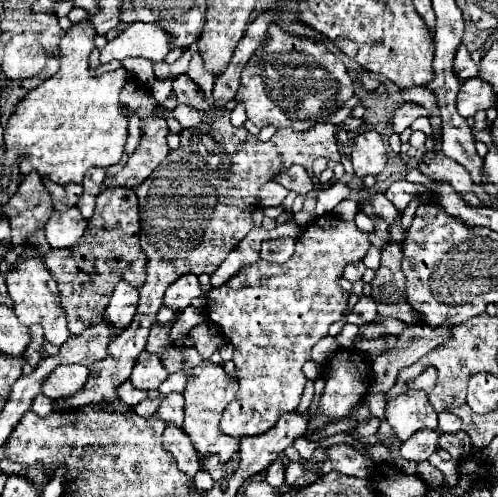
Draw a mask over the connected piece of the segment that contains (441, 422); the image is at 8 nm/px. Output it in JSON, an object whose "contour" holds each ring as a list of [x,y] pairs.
{"contour":[[[450,412],[438,414],[438,432],[458,432],[458,430],[460,430],[458,416],[454,416]]]}

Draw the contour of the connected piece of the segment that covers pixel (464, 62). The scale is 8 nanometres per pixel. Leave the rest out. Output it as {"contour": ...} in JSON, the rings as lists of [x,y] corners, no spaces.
{"contour":[[[462,46],[456,56],[454,56],[454,72],[456,76],[460,76],[460,80],[468,80],[468,78],[474,78],[478,74],[478,68],[476,68],[476,62],[470,58],[470,52]]]}

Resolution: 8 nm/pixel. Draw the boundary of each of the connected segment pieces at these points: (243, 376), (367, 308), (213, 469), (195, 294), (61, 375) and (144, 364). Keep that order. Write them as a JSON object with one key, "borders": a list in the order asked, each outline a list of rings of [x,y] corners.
{"borders":[[[[320,216],[310,222],[296,238],[294,254],[284,264],[270,264],[264,260],[244,264],[222,286],[210,288],[206,296],[206,314],[208,320],[212,320],[234,346],[232,362],[236,364],[240,384],[236,400],[232,400],[222,412],[222,434],[242,438],[268,432],[284,412],[292,412],[298,408],[306,384],[302,364],[310,360],[312,346],[328,334],[330,324],[342,318],[342,308],[348,300],[348,294],[336,282],[342,278],[342,272],[348,264],[360,262],[366,256],[368,248],[368,234],[360,232],[354,222],[346,222],[336,216]]],[[[360,296],[358,304],[354,306],[352,314],[348,316],[348,322],[350,324],[356,324],[356,326],[364,326],[364,324],[370,324],[376,320],[376,302],[370,298],[370,296]]],[[[210,456],[206,458],[206,464],[202,464],[202,468],[214,478],[214,480],[220,480],[224,478],[224,466],[220,464],[220,460],[216,456]]],[[[182,274],[164,294],[164,304],[168,304],[172,310],[184,310],[186,306],[194,304],[196,298],[204,296],[208,288],[202,288],[198,284],[198,278],[194,274]]],[[[68,364],[68,366],[56,366],[42,384],[42,394],[46,394],[52,400],[72,396],[78,392],[86,380],[88,380],[88,368],[80,364]]],[[[144,350],[142,356],[138,358],[138,364],[134,364],[134,372],[130,380],[140,390],[152,390],[152,388],[158,388],[168,376],[170,372],[164,368],[162,356],[150,354]]]]}

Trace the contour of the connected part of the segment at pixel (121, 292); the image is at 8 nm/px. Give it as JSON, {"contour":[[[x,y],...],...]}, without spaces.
{"contour":[[[118,282],[104,312],[104,320],[114,328],[114,338],[132,322],[136,304],[138,304],[138,290],[126,282]]]}

